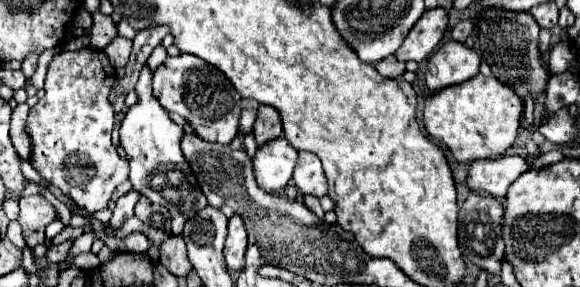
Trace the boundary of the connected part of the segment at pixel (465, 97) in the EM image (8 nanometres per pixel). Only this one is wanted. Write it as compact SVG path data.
M478 73L464 83L450 85L432 93L426 99L422 119L430 137L446 145L458 161L468 163L504 155L516 141L522 111L522 101L510 87L504 87L494 77L484 77Z

